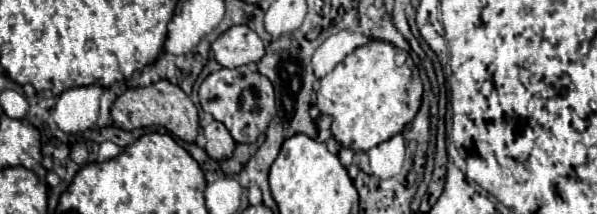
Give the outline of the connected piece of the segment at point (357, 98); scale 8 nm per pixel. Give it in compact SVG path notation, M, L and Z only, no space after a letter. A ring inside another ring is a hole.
M385 40L359 46L335 66L317 90L321 116L331 116L331 134L339 146L353 152L369 152L381 142L401 134L421 108L423 82L413 58ZM405 54L405 60L403 60Z

